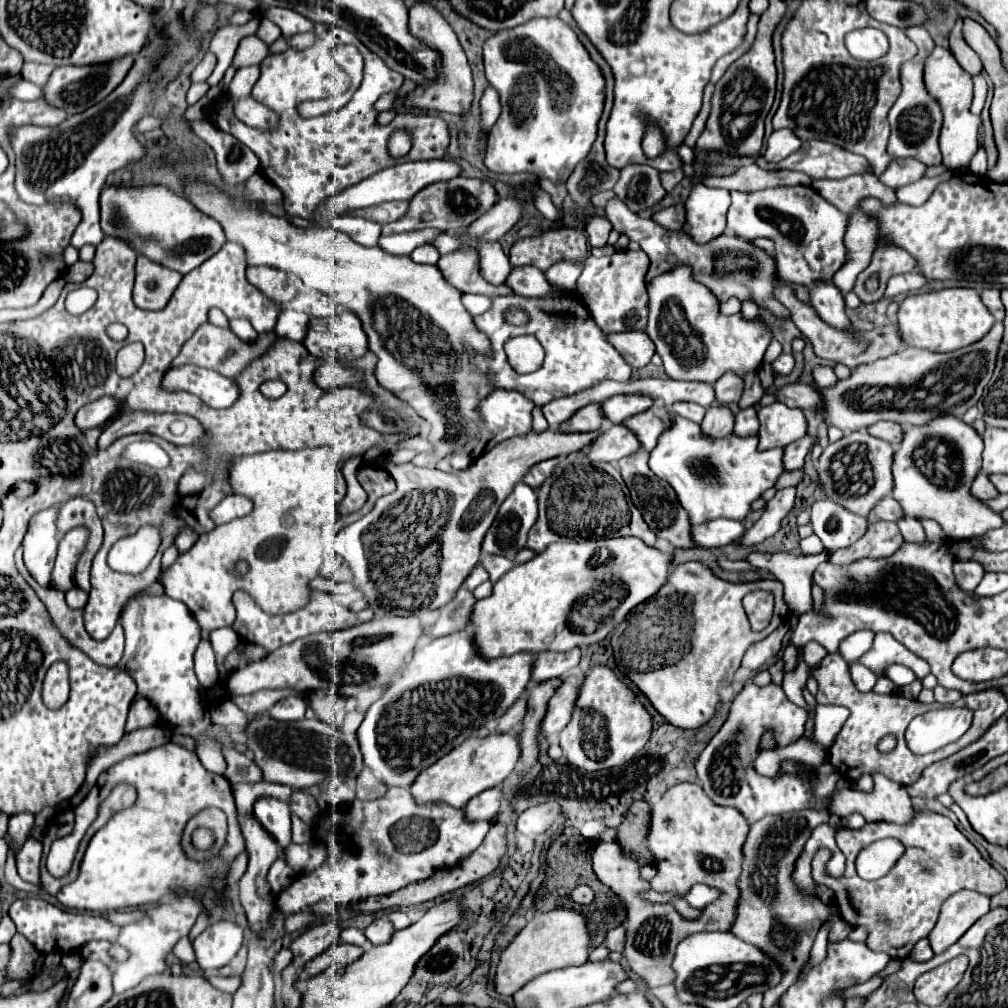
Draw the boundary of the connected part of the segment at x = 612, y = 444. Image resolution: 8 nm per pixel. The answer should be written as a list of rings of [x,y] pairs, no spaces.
[[[612,425],[608,431],[604,431],[590,447],[588,455],[592,461],[608,461],[616,463],[622,457],[628,457],[640,449],[638,437],[624,425]]]

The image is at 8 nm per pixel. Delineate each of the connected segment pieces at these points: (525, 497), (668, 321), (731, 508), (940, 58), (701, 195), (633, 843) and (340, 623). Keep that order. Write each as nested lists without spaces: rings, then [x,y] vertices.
[[[518,483],[502,503],[490,531],[484,537],[482,549],[492,555],[514,559],[526,547],[530,527],[538,517],[538,495],[526,483]]]
[[[674,267],[674,271],[666,271],[654,279],[654,283],[646,283],[648,291],[648,327],[646,333],[656,345],[656,353],[664,361],[664,371],[670,379],[680,381],[718,381],[726,371],[736,375],[744,375],[760,367],[764,351],[772,339],[772,327],[758,315],[756,319],[746,319],[742,313],[722,315],[720,301],[714,299],[714,293],[706,291],[706,285],[698,283],[694,275],[690,275],[690,267]]]
[[[676,417],[672,427],[660,435],[648,465],[676,491],[678,501],[690,515],[690,525],[702,525],[720,517],[744,521],[746,515],[752,513],[752,503],[760,499],[766,489],[774,487],[784,471],[782,447],[758,451],[756,435],[740,437],[730,433],[714,439],[702,435],[702,427],[684,417]]]
[[[936,47],[926,59],[924,83],[926,83],[928,93],[940,103],[942,113],[944,113],[944,125],[940,133],[940,151],[944,157],[944,165],[948,169],[968,167],[974,151],[978,149],[978,127],[982,123],[980,117],[974,117],[970,113],[972,77],[966,71],[962,71],[962,67],[958,67],[958,61],[954,59],[954,55],[950,55],[948,49]]]
[[[694,183],[686,199],[686,223],[682,229],[696,243],[710,243],[710,239],[726,231],[728,207],[728,189],[708,189],[702,183]]]
[[[636,801],[626,813],[624,823],[618,827],[618,843],[628,855],[642,859],[646,865],[654,863],[654,857],[646,847],[648,829],[650,829],[650,805],[646,801]]]
[[[236,591],[232,601],[234,601],[234,607],[236,607],[236,621],[232,625],[234,631],[240,635],[240,639],[244,643],[260,645],[268,653],[276,651],[282,645],[292,643],[294,639],[300,639],[300,637],[306,637],[306,635],[312,635],[312,633],[318,633],[318,631],[340,631],[340,629],[354,627],[358,623],[358,615],[354,611],[350,611],[348,607],[336,603],[332,599],[332,595],[326,593],[326,591],[312,591],[310,603],[306,603],[306,607],[302,607],[298,611],[292,611],[288,615],[268,615],[244,591]]]

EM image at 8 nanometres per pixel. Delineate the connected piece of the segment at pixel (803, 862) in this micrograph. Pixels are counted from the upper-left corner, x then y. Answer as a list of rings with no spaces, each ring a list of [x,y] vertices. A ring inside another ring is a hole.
[[[804,849],[800,859],[796,861],[796,869],[794,869],[794,881],[796,885],[806,891],[806,893],[812,893],[814,895],[814,879],[810,877],[810,861],[812,857],[816,855],[818,849]]]

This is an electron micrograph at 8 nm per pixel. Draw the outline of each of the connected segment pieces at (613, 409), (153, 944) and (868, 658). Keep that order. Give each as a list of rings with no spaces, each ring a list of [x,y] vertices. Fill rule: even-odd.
[[[614,395],[606,399],[606,403],[602,405],[602,411],[604,411],[604,417],[608,417],[612,423],[620,423],[620,421],[626,421],[630,415],[638,415],[646,411],[652,405],[654,405],[654,399],[650,399],[648,395]]]
[[[184,897],[184,899],[174,899],[168,903],[162,903],[158,907],[152,907],[144,913],[144,917],[140,921],[128,923],[120,929],[116,943],[126,947],[130,951],[130,959],[126,963],[116,963],[112,961],[112,957],[108,955],[108,949],[112,945],[112,941],[90,941],[80,949],[82,959],[96,959],[106,963],[112,969],[112,983],[114,983],[114,993],[120,995],[122,991],[128,991],[130,987],[136,987],[142,979],[150,977],[150,975],[158,975],[158,973],[168,973],[168,961],[166,957],[172,955],[174,945],[186,937],[192,929],[192,925],[196,923],[198,915],[202,913],[200,903],[196,903],[192,897]]]
[[[876,633],[874,645],[870,647],[868,653],[864,653],[858,659],[858,663],[874,671],[878,677],[884,677],[890,665],[910,667],[918,675],[918,679],[930,673],[930,665],[912,651],[908,651],[906,647],[902,647],[902,643],[898,643],[890,633]]]

